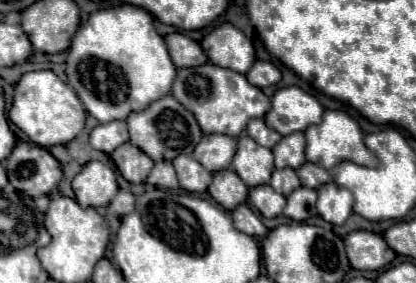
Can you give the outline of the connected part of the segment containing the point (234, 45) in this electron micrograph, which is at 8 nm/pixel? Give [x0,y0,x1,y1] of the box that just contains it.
[203,23,255,73]

